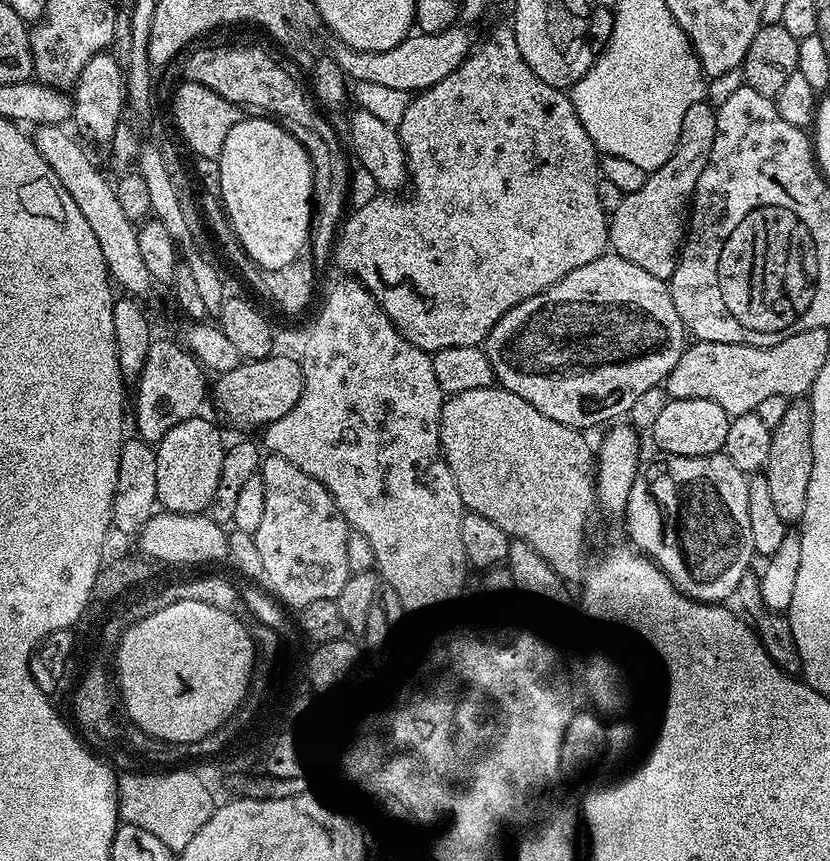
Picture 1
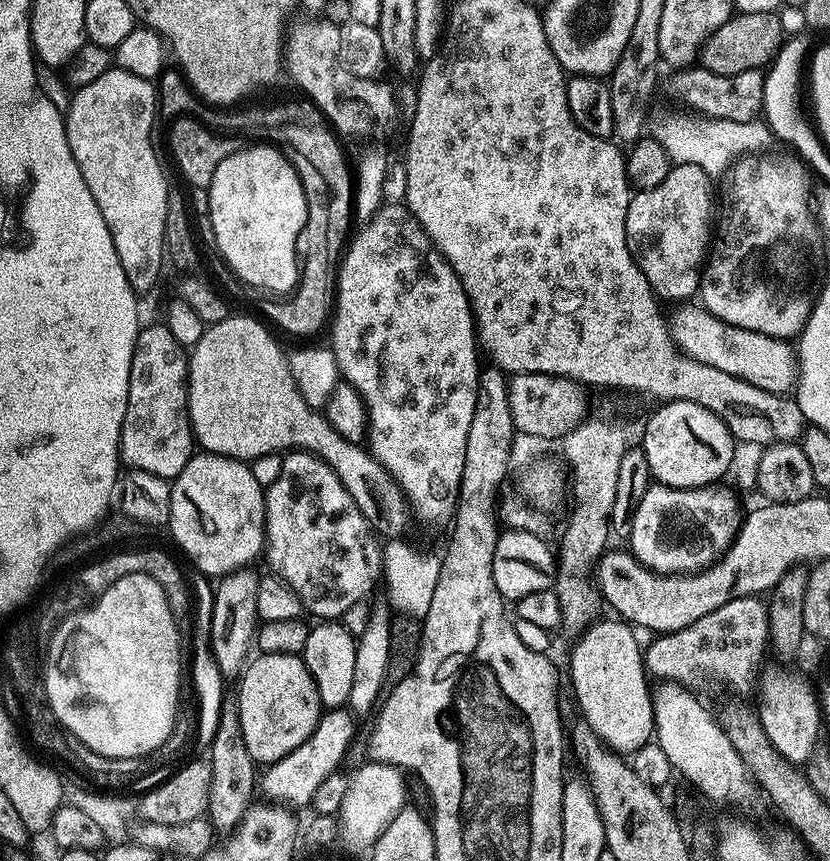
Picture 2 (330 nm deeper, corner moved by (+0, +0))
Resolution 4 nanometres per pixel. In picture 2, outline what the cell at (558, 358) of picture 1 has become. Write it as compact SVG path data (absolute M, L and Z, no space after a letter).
M680 306L676 320L680 323L678 348L691 360L714 366L725 374L734 374L739 380L750 382L767 392L788 394L793 391L798 380L798 360L791 343L783 339L751 332L733 324L722 322L713 312L703 306Z

